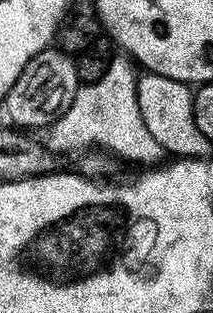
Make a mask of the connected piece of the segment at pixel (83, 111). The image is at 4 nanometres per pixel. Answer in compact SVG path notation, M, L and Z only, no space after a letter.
M119 58L123 59L113 60L96 83L84 82L73 97L73 105L69 105L58 121L46 128L45 146L48 151L83 153L99 148L112 156L121 155L135 163L143 163L139 165L155 165L164 158L163 147L149 137L149 129L145 129L145 121L141 121L141 109L137 109L136 64L130 58Z

